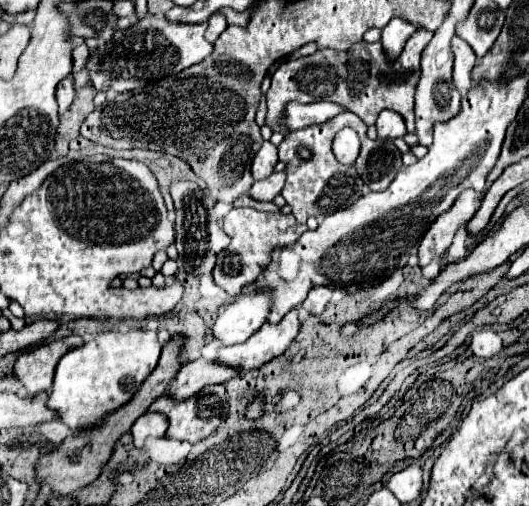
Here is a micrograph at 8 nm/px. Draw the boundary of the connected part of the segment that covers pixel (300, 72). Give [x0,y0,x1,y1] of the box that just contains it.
[265,29,433,133]

